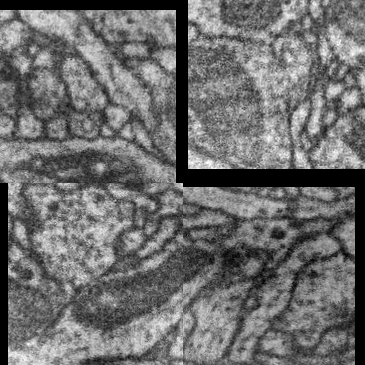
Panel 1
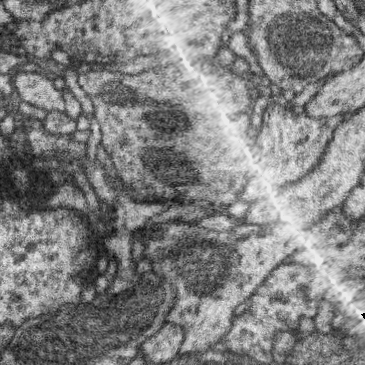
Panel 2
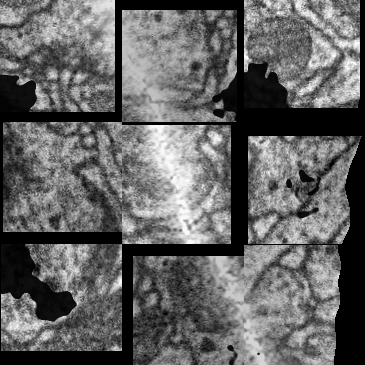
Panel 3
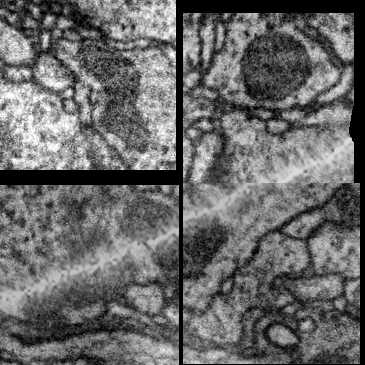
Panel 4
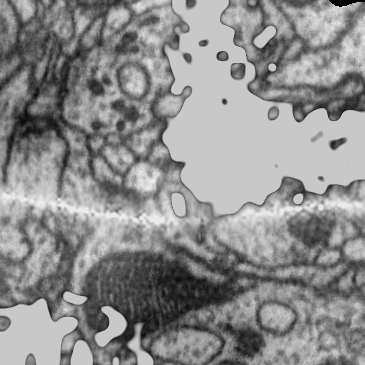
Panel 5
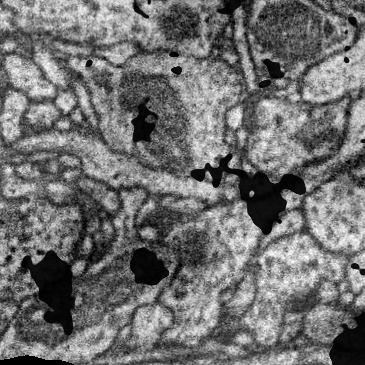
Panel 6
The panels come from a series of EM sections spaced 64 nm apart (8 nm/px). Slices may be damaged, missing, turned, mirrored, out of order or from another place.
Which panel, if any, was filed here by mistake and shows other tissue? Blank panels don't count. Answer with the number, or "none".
5

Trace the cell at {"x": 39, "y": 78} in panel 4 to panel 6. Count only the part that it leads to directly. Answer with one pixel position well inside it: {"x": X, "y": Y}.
{"x": 43, "y": 114}

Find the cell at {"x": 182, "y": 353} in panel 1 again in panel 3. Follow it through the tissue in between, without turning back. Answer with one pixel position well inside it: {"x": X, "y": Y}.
{"x": 173, "y": 361}

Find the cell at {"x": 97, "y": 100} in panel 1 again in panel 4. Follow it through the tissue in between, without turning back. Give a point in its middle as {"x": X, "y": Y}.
{"x": 10, "y": 44}

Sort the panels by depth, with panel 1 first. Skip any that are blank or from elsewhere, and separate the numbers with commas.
1, 6, 2, 3, 4

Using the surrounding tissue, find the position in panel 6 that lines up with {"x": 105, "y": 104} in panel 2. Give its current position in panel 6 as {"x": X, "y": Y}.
{"x": 98, "y": 87}

